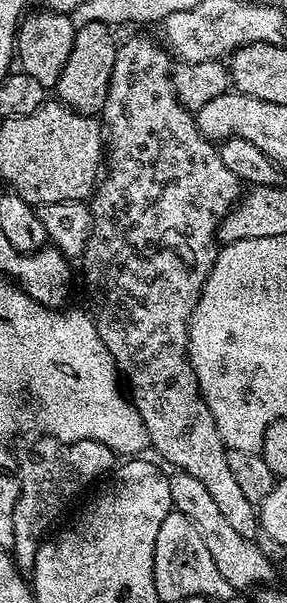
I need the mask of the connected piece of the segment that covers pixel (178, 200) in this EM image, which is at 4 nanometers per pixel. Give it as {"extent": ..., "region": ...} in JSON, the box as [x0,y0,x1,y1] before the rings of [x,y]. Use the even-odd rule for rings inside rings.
{"extent":[81,35,261,539],"region":[[[135,35],[132,39],[127,39],[124,43],[122,40],[118,44],[117,61],[113,65],[113,77],[109,81],[109,93],[105,97],[105,105],[101,112],[101,123],[105,128],[105,174],[100,178],[95,188],[95,194],[89,200],[91,236],[81,253],[83,279],[87,282],[87,295],[91,298],[89,311],[94,318],[95,328],[101,337],[101,341],[105,341],[105,349],[109,349],[111,360],[115,362],[116,372],[125,380],[126,386],[127,383],[131,386],[129,402],[145,421],[147,438],[150,446],[159,450],[160,457],[158,456],[158,458],[160,460],[168,459],[173,465],[172,468],[197,477],[197,481],[201,481],[201,485],[205,485],[205,489],[209,489],[209,497],[213,497],[217,509],[221,509],[221,514],[229,521],[229,525],[233,525],[233,530],[236,533],[241,533],[241,537],[255,539],[261,531],[256,504],[251,503],[249,497],[245,497],[244,491],[237,486],[237,481],[233,478],[233,469],[229,469],[228,448],[219,435],[209,405],[203,400],[203,391],[199,387],[197,373],[193,369],[189,358],[189,344],[187,342],[187,328],[191,322],[191,314],[197,305],[199,296],[203,293],[203,286],[213,269],[215,258],[219,255],[216,231],[219,223],[241,199],[240,181],[237,177],[233,177],[233,173],[229,173],[229,165],[225,165],[225,161],[221,161],[218,146],[200,133],[196,116],[188,111],[186,107],[183,107],[179,98],[175,96],[173,59],[167,48],[161,45],[158,38],[150,39],[147,35]]]}

